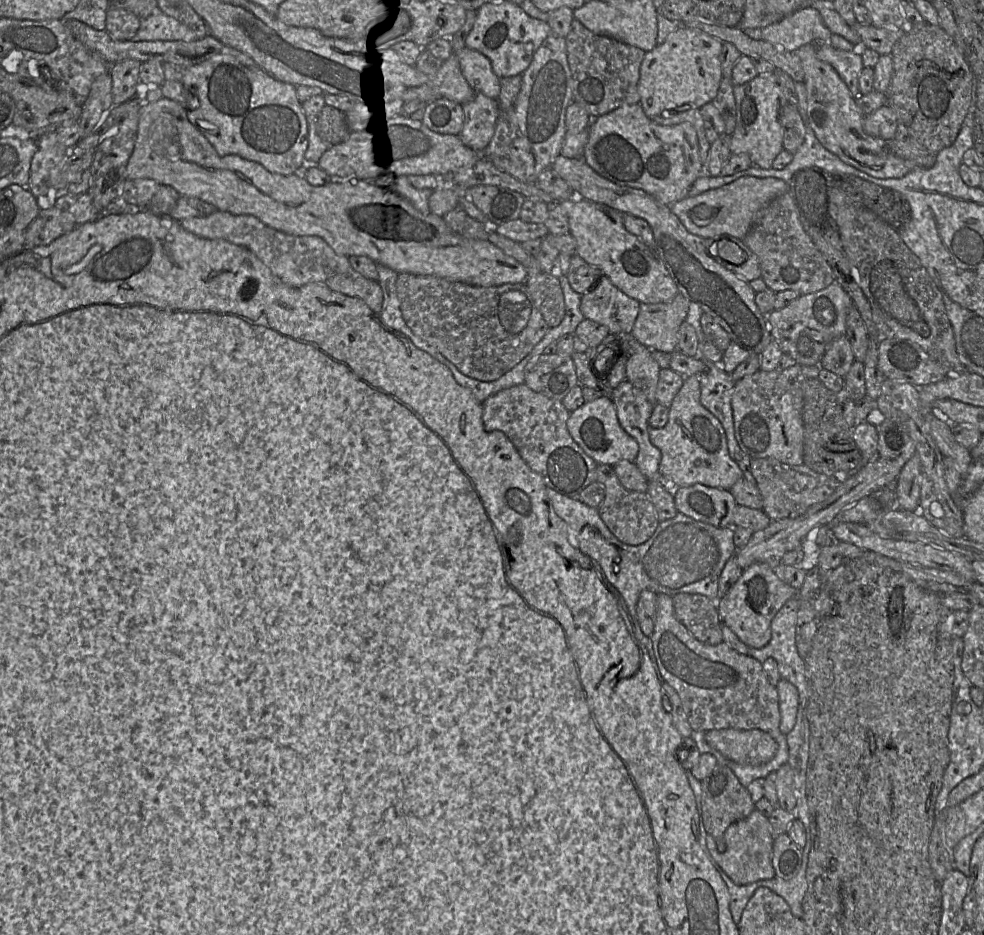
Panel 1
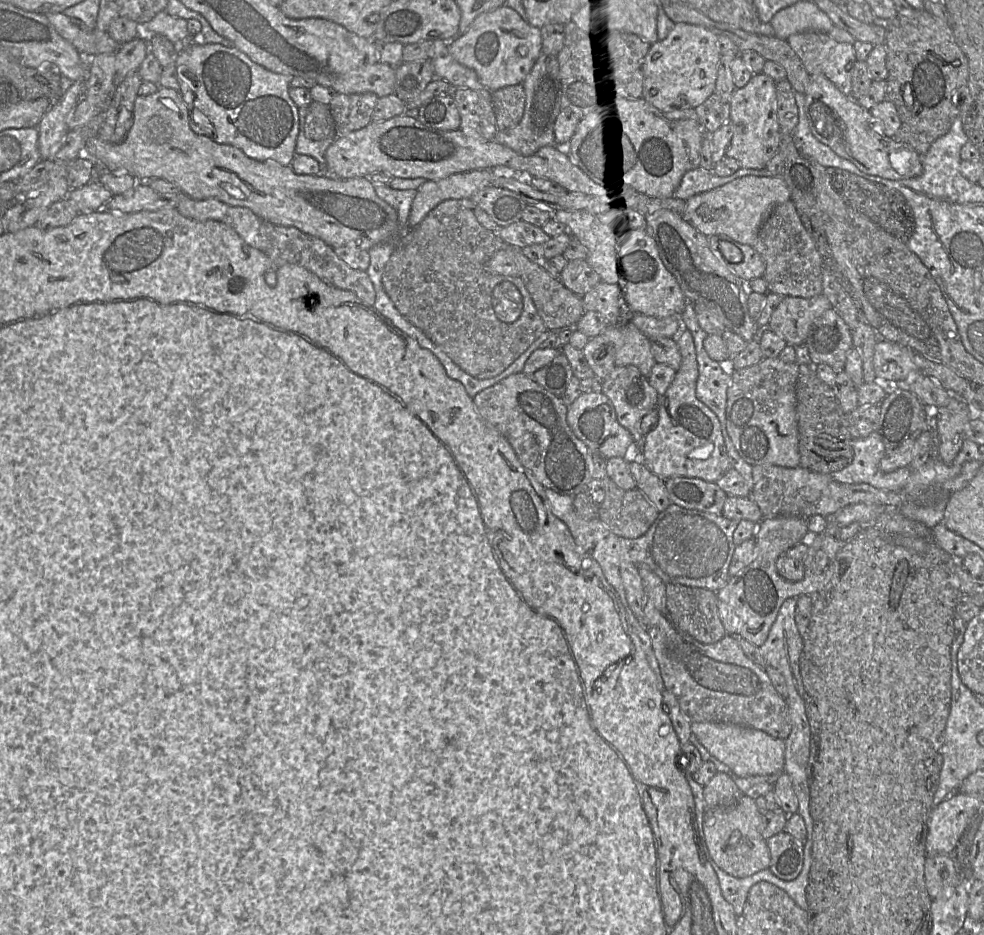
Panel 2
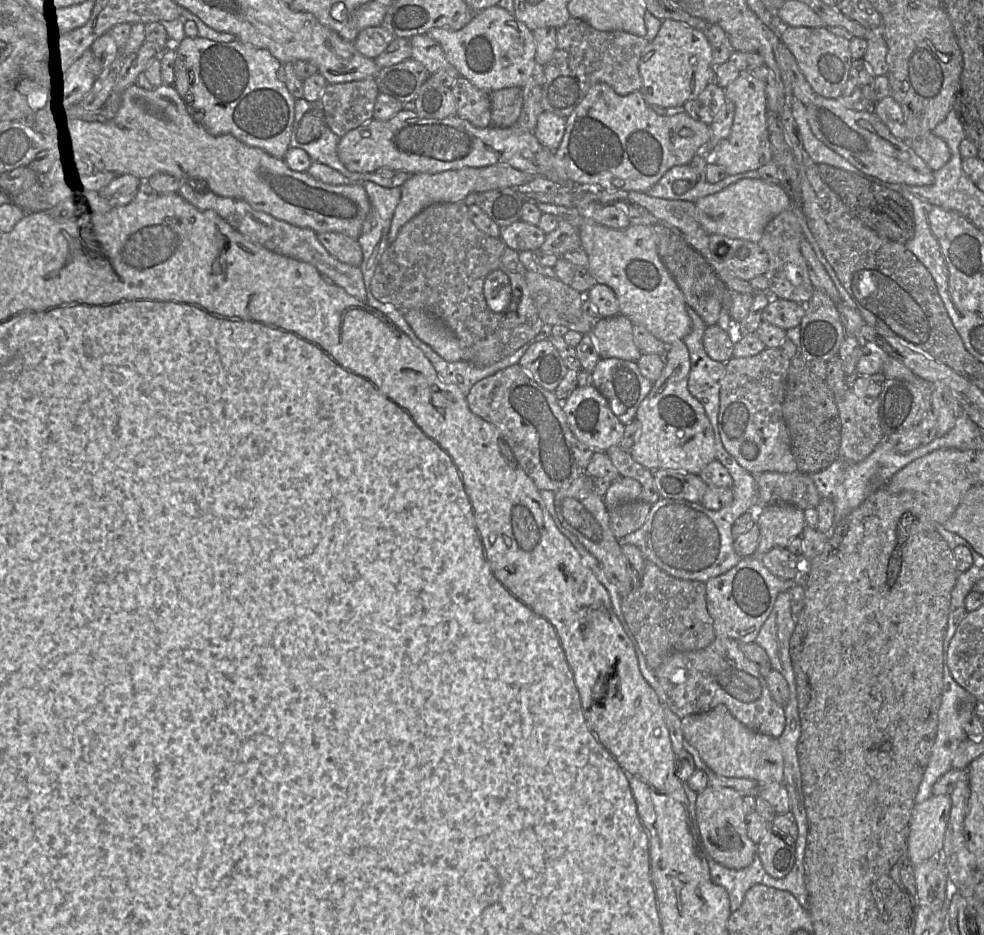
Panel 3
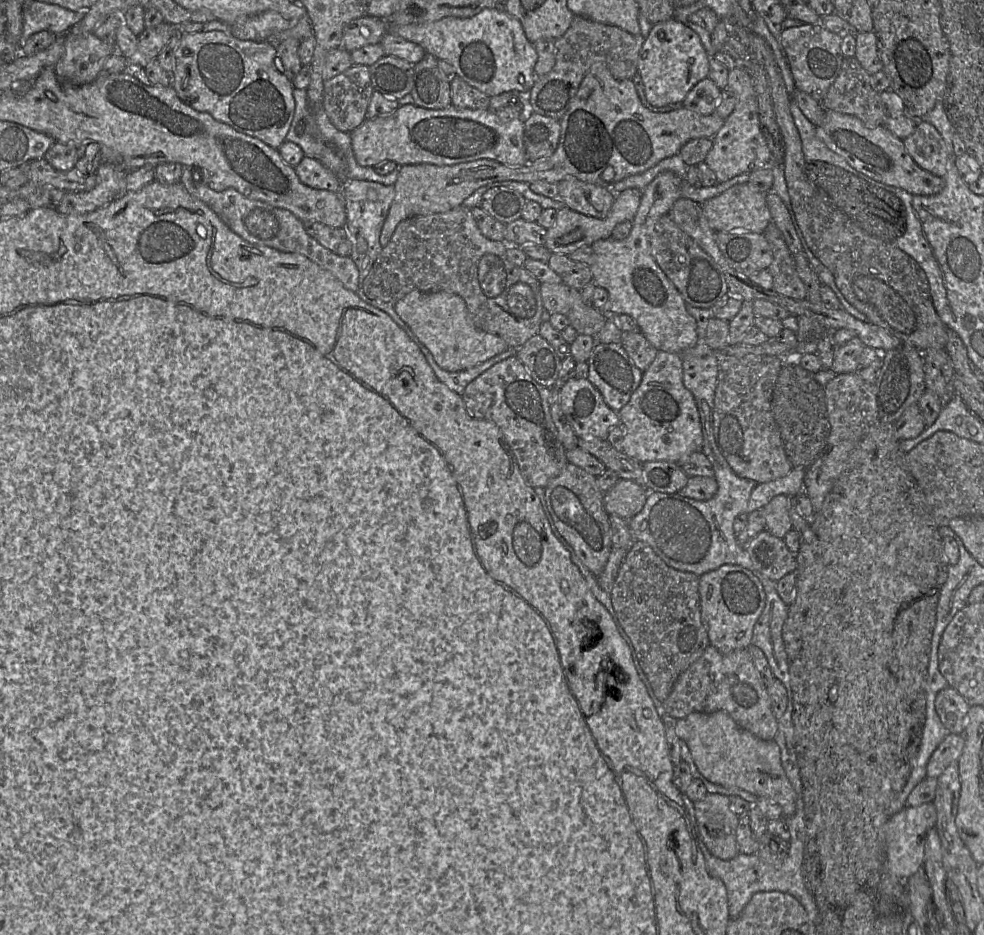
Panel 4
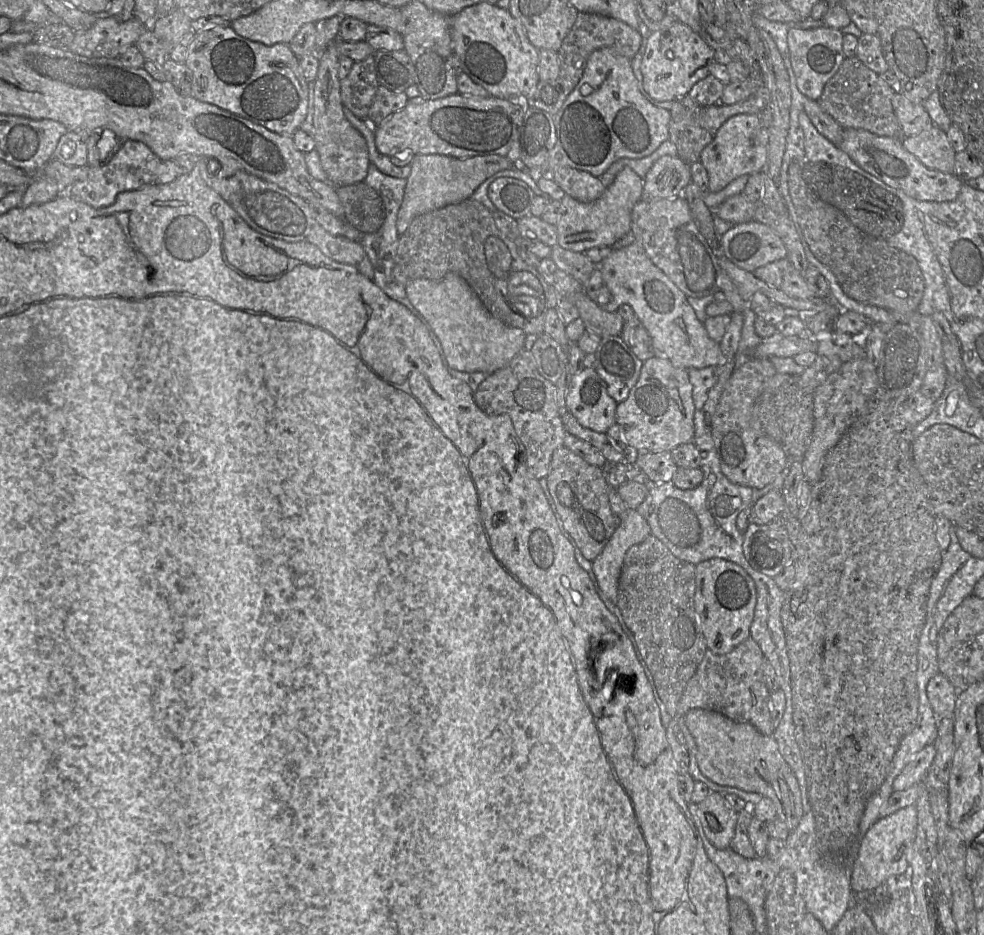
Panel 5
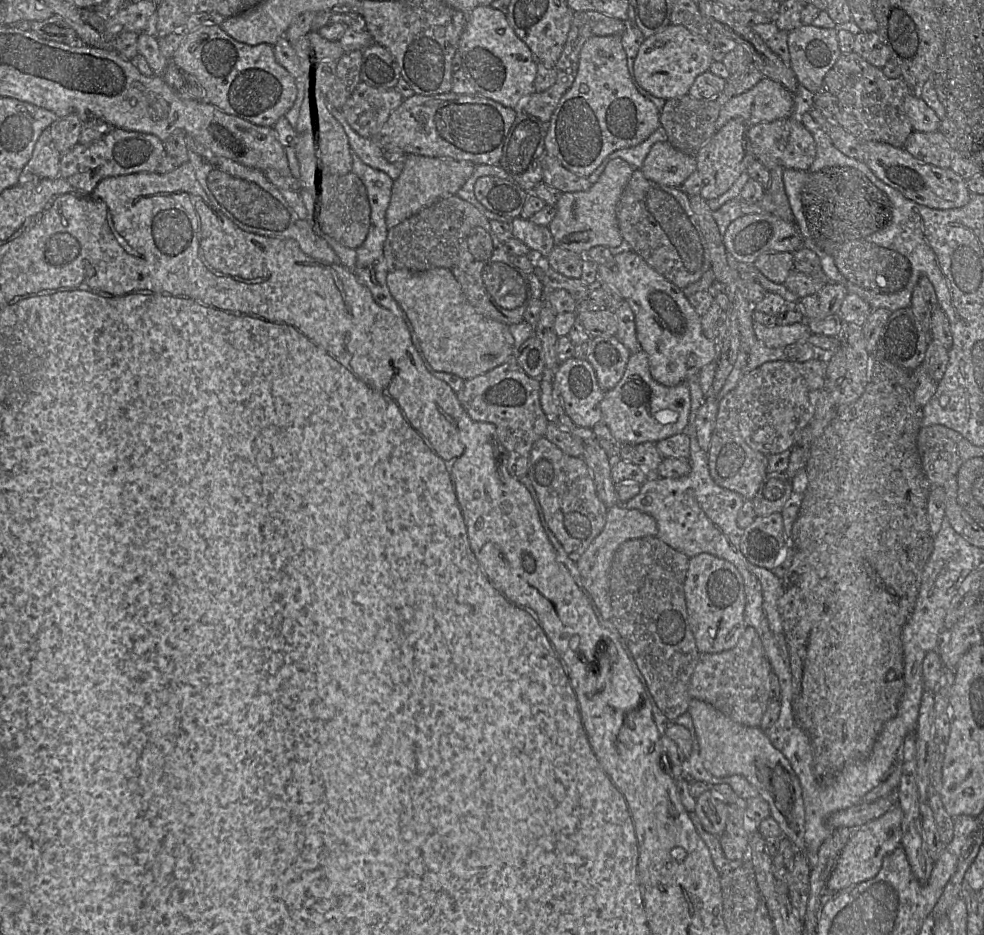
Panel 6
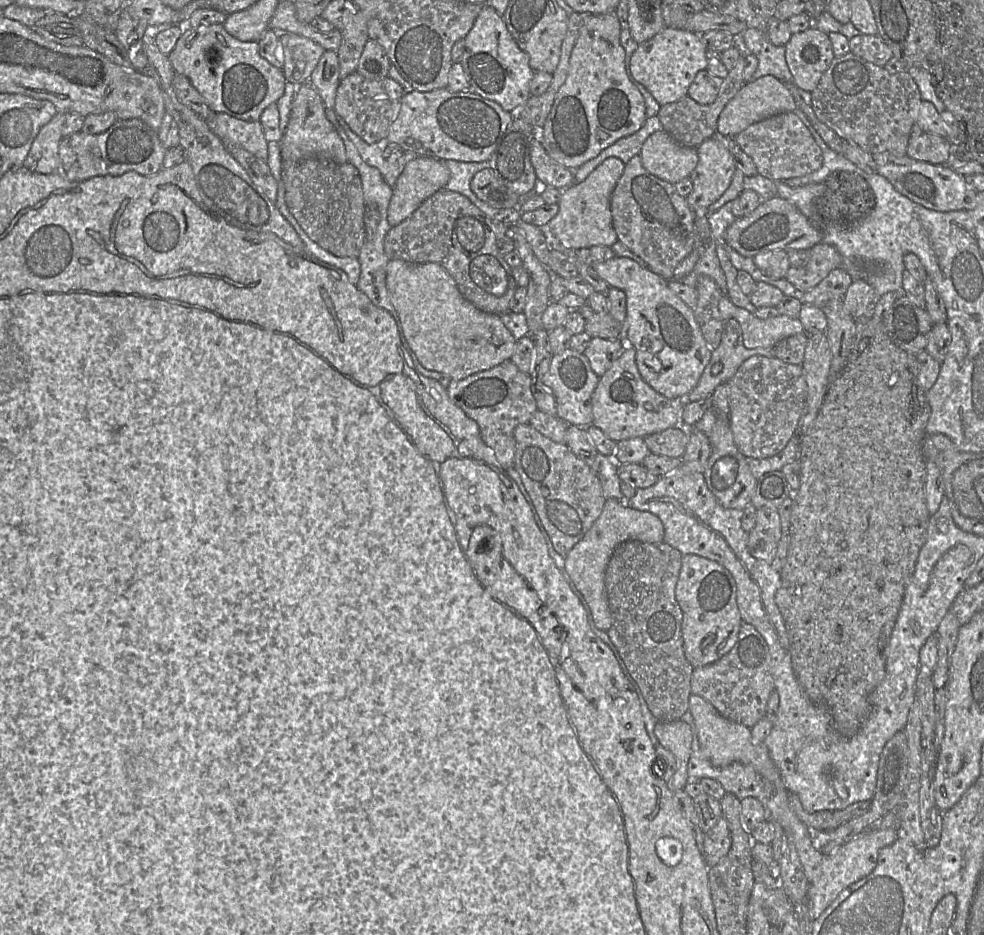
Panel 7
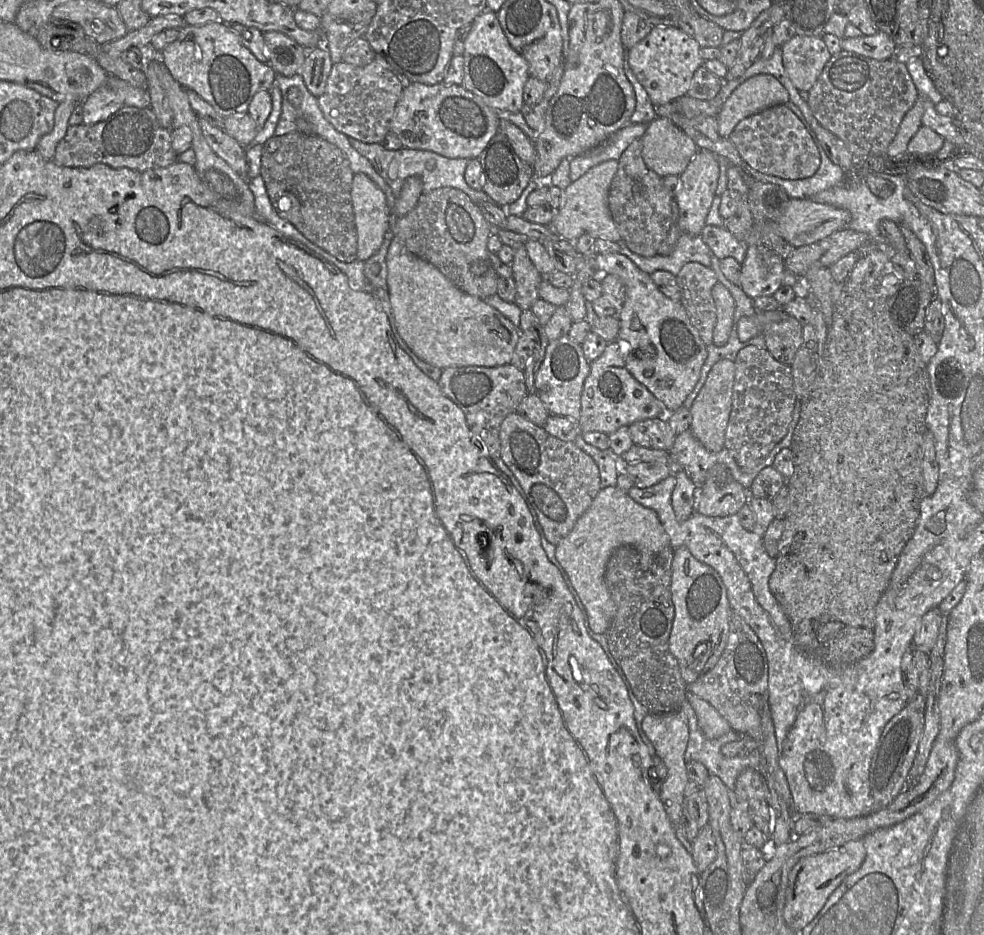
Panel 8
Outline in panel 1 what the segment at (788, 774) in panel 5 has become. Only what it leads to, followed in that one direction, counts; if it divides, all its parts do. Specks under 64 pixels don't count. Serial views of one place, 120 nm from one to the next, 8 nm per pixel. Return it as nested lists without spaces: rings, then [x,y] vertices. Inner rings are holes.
[[[757,729],[710,730],[705,732],[705,740],[723,756],[741,765],[765,764],[778,750],[777,742],[766,732]]]

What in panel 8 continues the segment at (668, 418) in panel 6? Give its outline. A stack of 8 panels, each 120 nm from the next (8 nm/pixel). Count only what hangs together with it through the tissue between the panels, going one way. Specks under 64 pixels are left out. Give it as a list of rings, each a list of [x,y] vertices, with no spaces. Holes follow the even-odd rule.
[[[621,342],[608,343],[603,354],[590,362],[590,372],[585,379],[581,395],[581,414],[577,422],[581,432],[602,432],[609,435],[622,426],[646,419],[665,419],[665,405],[628,371],[625,347]]]

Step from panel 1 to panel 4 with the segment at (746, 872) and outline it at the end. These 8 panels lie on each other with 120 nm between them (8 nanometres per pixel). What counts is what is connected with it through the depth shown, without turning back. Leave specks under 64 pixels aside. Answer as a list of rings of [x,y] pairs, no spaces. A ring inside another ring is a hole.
[[[708,793],[703,799],[694,802],[694,810],[699,836],[709,852],[722,860],[737,856],[739,816],[731,810],[729,797]]]

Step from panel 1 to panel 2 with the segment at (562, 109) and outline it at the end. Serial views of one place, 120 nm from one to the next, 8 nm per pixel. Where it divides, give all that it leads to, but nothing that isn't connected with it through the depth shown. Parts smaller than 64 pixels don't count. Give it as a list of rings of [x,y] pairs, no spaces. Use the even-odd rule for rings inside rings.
[[[543,48],[539,58],[524,80],[526,100],[521,120],[512,128],[498,131],[495,140],[515,152],[529,156],[540,148],[555,145],[554,124],[561,107],[561,81],[558,52],[561,48]]]

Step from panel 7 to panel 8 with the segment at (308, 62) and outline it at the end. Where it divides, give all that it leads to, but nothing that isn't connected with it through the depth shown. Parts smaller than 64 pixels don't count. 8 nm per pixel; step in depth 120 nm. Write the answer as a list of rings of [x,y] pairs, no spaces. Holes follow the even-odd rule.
[[[277,31],[263,32],[270,65],[278,74],[293,76],[300,73],[308,50],[292,38]]]

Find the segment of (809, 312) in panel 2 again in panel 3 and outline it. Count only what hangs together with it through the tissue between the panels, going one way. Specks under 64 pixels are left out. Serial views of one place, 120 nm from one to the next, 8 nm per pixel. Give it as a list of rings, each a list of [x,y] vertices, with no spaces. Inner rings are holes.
[[[772,297],[772,300],[762,311],[762,320],[788,330],[799,326],[804,314],[805,304]]]

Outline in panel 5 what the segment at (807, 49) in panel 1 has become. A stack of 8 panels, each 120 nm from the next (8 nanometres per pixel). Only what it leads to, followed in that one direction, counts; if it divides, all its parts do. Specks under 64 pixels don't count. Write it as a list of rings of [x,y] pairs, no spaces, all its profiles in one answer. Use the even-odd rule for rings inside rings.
[[[844,129],[839,148],[864,171],[917,201],[953,201],[963,185],[955,174],[946,174],[925,167],[903,147],[902,139],[879,136],[863,129]]]

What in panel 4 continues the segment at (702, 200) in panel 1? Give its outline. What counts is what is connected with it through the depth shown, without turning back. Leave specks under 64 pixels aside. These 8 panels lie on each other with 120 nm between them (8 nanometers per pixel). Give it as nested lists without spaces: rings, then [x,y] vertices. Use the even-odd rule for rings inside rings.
[[[748,183],[738,184],[722,194],[706,200],[701,204],[703,213],[709,225],[716,232],[748,231],[763,233],[771,220],[771,214],[766,203],[766,193],[761,193]]]

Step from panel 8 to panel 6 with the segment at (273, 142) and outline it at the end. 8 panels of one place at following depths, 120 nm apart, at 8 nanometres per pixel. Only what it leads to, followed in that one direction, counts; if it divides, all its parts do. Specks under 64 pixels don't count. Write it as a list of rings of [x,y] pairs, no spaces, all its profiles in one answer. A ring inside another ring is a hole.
[[[353,172],[344,176],[324,177],[298,190],[312,227],[323,237],[356,250],[364,242],[370,224],[370,206],[364,184]]]

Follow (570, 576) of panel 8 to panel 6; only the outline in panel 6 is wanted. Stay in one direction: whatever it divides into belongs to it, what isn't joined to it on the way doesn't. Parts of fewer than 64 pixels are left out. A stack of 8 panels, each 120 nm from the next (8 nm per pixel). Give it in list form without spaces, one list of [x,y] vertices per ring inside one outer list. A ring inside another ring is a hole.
[[[617,504],[607,511],[606,522],[601,533],[593,540],[576,562],[576,567],[584,591],[597,607],[600,615],[610,620],[611,606],[611,567],[617,549],[626,541],[642,537],[655,537],[658,533],[656,520],[638,510],[628,510]]]

